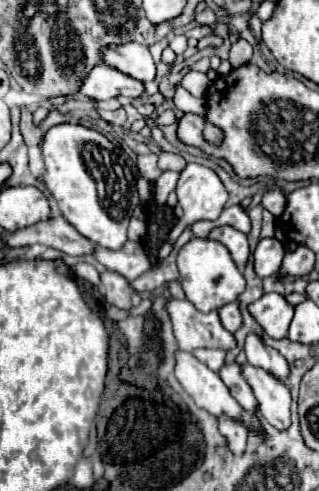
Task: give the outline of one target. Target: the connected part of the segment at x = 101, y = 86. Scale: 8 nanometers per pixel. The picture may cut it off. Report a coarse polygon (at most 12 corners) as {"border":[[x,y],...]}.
{"border":[[106,64],[80,78],[78,92],[98,102],[138,98],[138,82]]}

